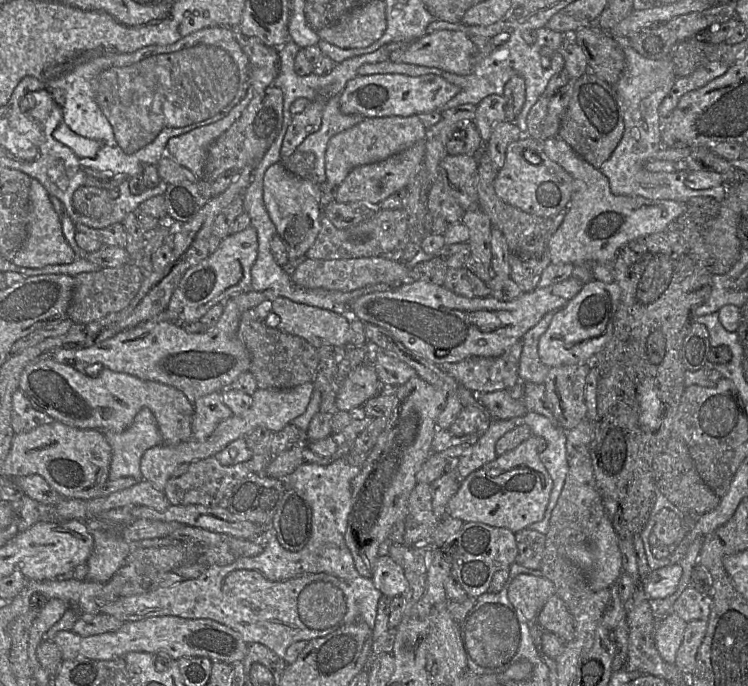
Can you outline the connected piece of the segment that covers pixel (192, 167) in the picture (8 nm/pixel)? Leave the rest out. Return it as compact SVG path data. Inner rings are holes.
M249 88L246 96L223 119L171 138L166 155L203 179L209 147L240 118L254 96L253 90Z

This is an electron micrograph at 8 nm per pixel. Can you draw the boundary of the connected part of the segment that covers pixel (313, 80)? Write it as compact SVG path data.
M289 39L287 43L279 49L279 68L277 76L273 81L273 85L280 88L283 93L284 126L287 127L291 124L293 117L290 108L296 99L306 98L310 101L329 100L332 96L340 94L350 79L358 76L357 70L360 66L363 64L378 63L389 59L389 53L386 50L386 45L383 45L372 53L352 57L335 64L332 70L326 75L318 76L314 73L310 73L306 76L299 76L294 71L294 58L296 57L298 49L299 47L297 44L291 39Z

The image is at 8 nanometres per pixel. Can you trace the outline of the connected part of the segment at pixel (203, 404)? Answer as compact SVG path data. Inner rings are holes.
M212 392L199 398L194 404L192 434L197 440L209 437L217 425L232 417L234 413L225 405L221 392Z

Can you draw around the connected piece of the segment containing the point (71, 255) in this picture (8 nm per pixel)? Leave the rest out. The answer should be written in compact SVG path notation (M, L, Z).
M36 179L31 180L30 185L30 214L27 237L12 262L22 268L43 268L47 265L70 264L78 255L72 250L66 241L62 224L51 201L50 194L45 187Z

